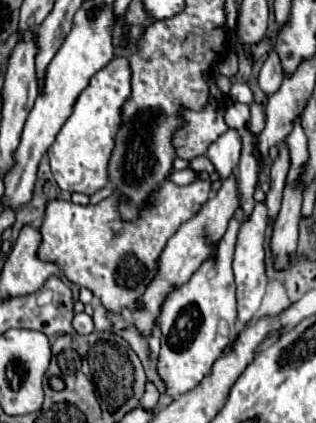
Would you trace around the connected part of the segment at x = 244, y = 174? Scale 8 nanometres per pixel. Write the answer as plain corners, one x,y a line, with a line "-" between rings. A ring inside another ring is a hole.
243,130
243,150
241,150
241,162
237,170
237,180
239,180
239,200
241,200
241,210
243,210
243,222
251,216
255,208
253,192
257,188
257,170
259,164
253,156
253,144
255,136
251,136
247,130

